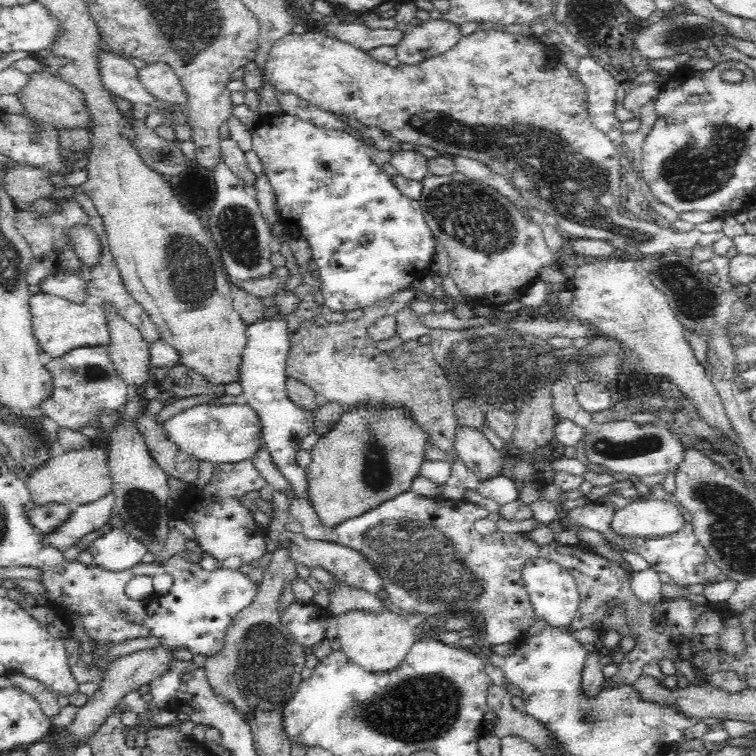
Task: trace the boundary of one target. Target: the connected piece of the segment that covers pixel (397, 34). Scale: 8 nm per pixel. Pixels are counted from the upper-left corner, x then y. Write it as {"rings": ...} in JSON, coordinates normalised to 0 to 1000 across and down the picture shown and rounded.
{"rings":[[[444,26],[431,32],[429,42],[487,69],[499,61],[524,61],[536,45],[526,37],[492,37],[471,30],[451,32]]]}

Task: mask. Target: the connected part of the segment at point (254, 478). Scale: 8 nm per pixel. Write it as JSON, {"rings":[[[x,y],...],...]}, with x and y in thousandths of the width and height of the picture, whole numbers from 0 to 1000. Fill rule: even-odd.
{"rings":[[[331,607],[311,612],[291,612],[283,616],[280,632],[265,648],[251,642],[241,655],[246,667],[245,690],[257,701],[267,730],[280,734],[290,751],[316,753],[321,746],[343,741],[353,729],[349,712],[354,698],[339,692],[329,668],[317,664],[328,651],[347,648],[353,638],[336,619]]]}

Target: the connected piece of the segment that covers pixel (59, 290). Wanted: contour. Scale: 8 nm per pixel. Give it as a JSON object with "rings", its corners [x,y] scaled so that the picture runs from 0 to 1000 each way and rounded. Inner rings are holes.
{"rings":[[[78,361],[69,366],[61,368],[52,377],[54,388],[82,392],[94,399],[114,399],[120,396],[114,385],[111,369],[106,364],[97,361]]]}

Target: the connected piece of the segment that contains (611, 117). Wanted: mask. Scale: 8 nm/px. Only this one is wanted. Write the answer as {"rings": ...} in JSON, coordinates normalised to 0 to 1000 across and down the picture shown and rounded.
{"rings":[[[783,74],[770,77],[765,98],[778,115],[778,149],[783,164],[794,175],[821,169],[821,161],[812,151],[812,135],[817,110]]]}

